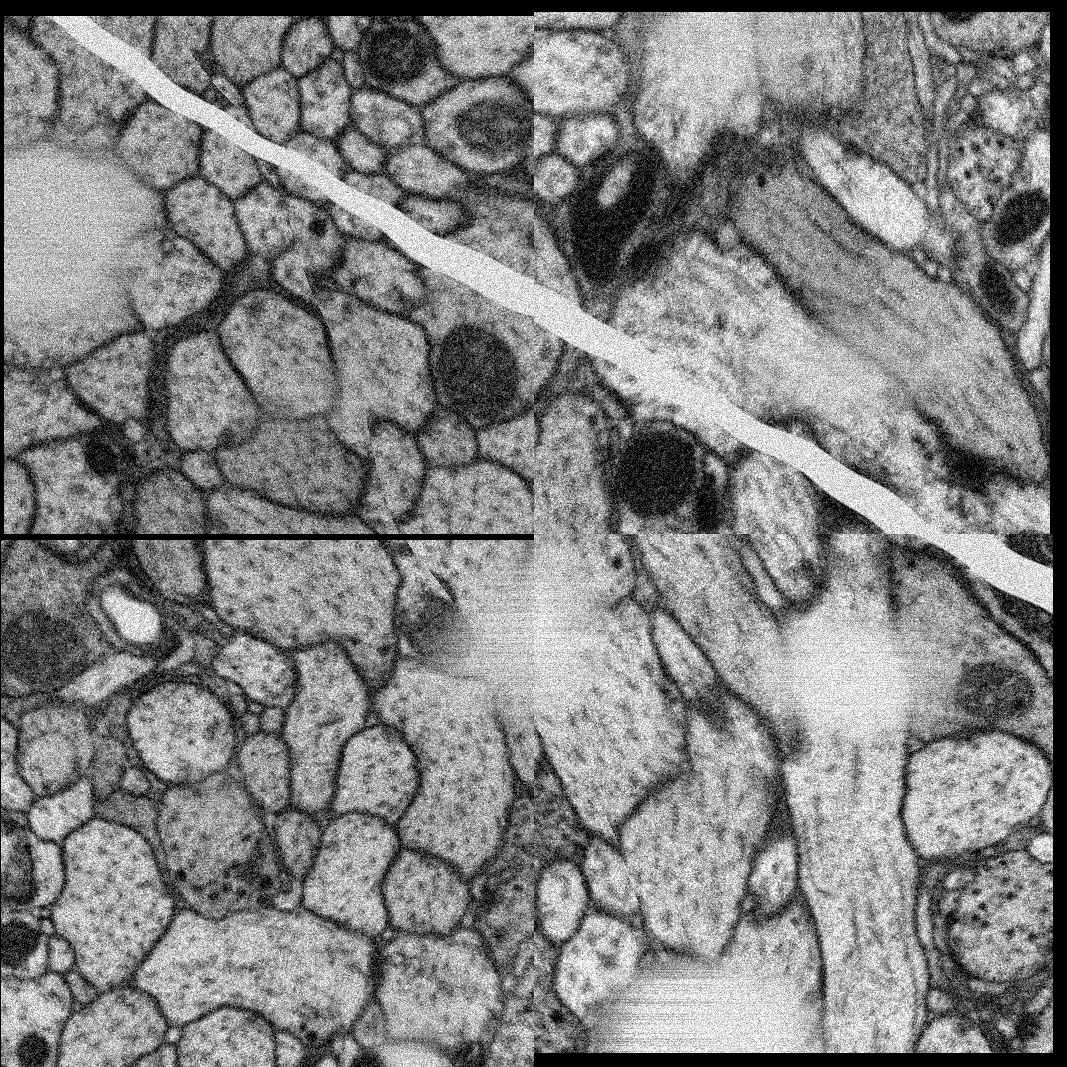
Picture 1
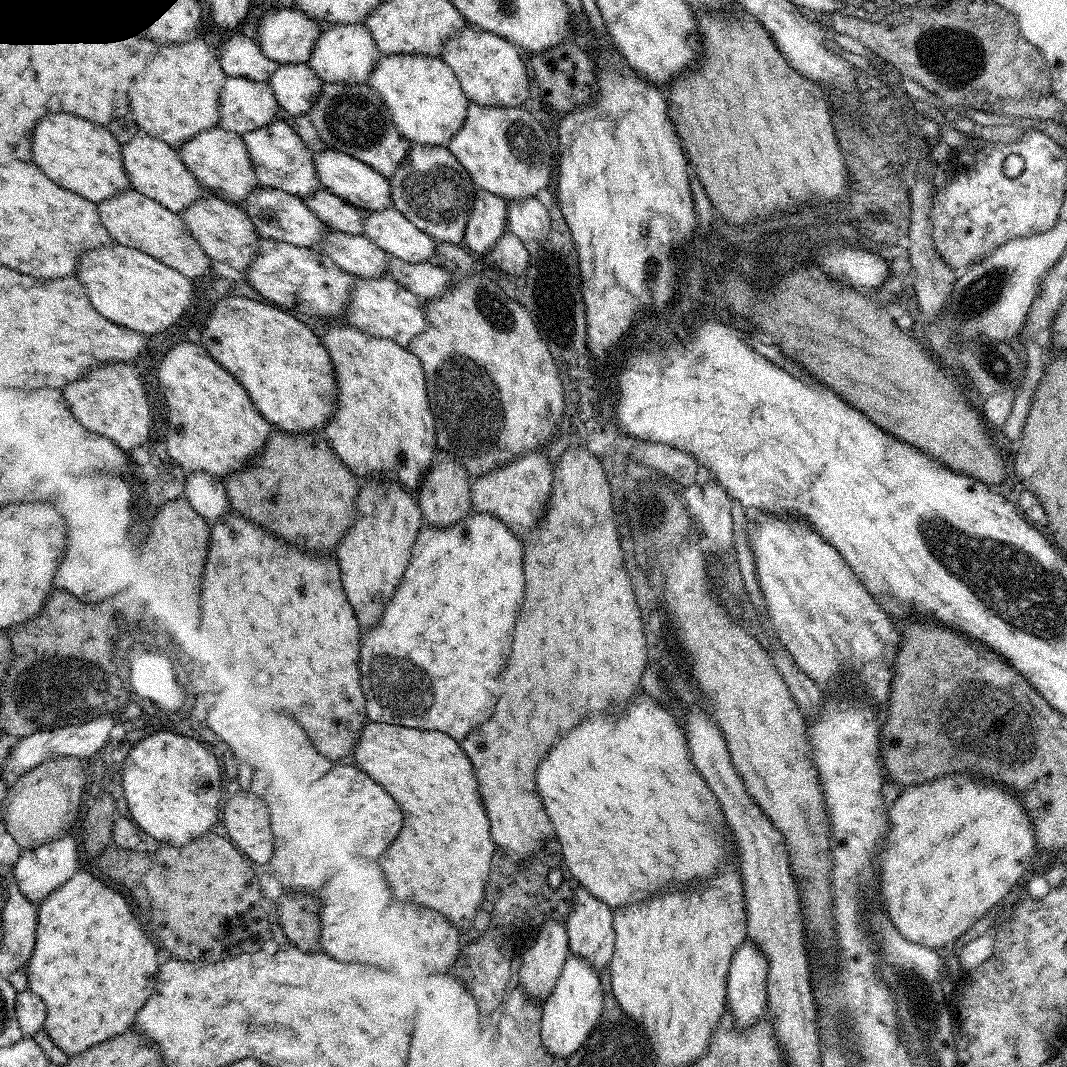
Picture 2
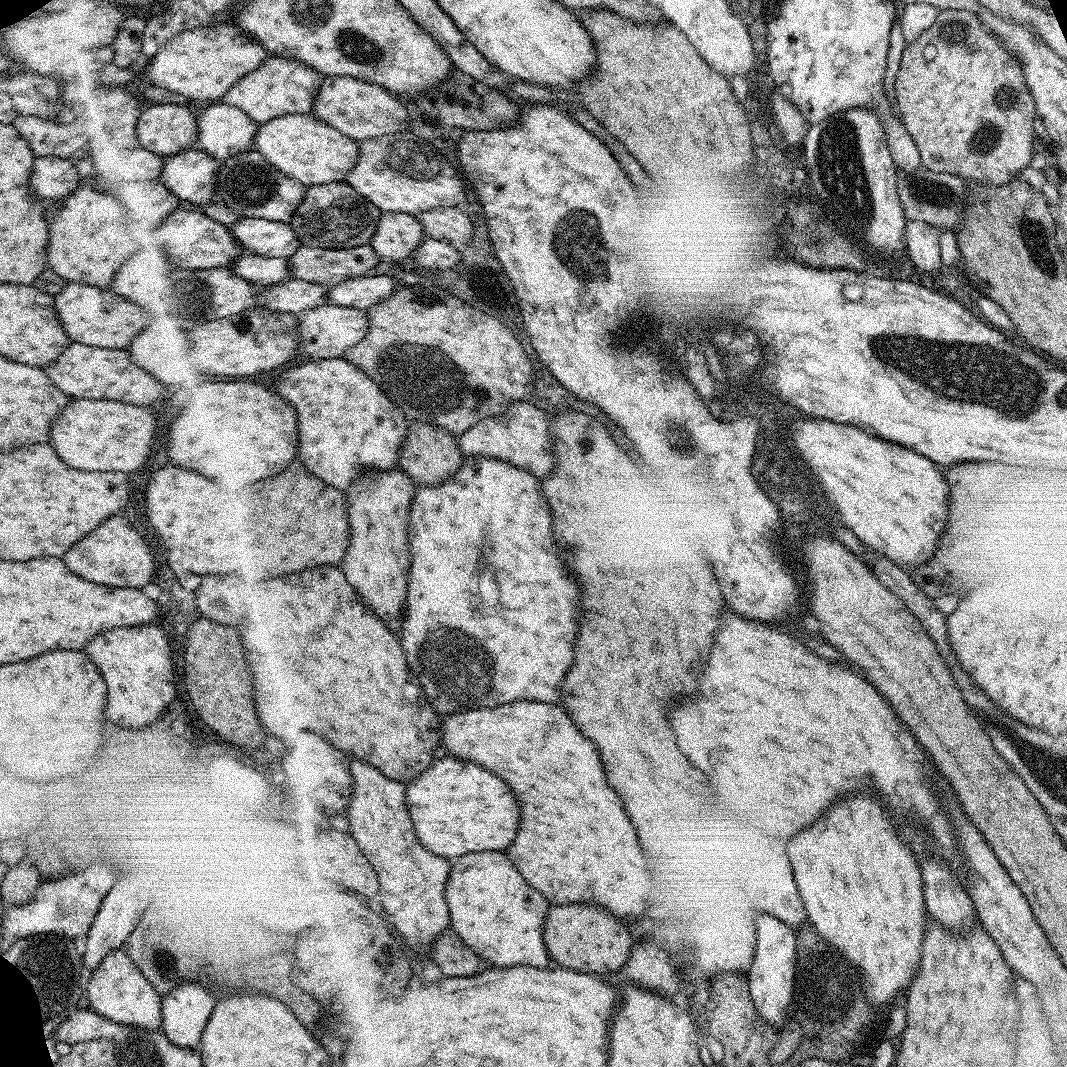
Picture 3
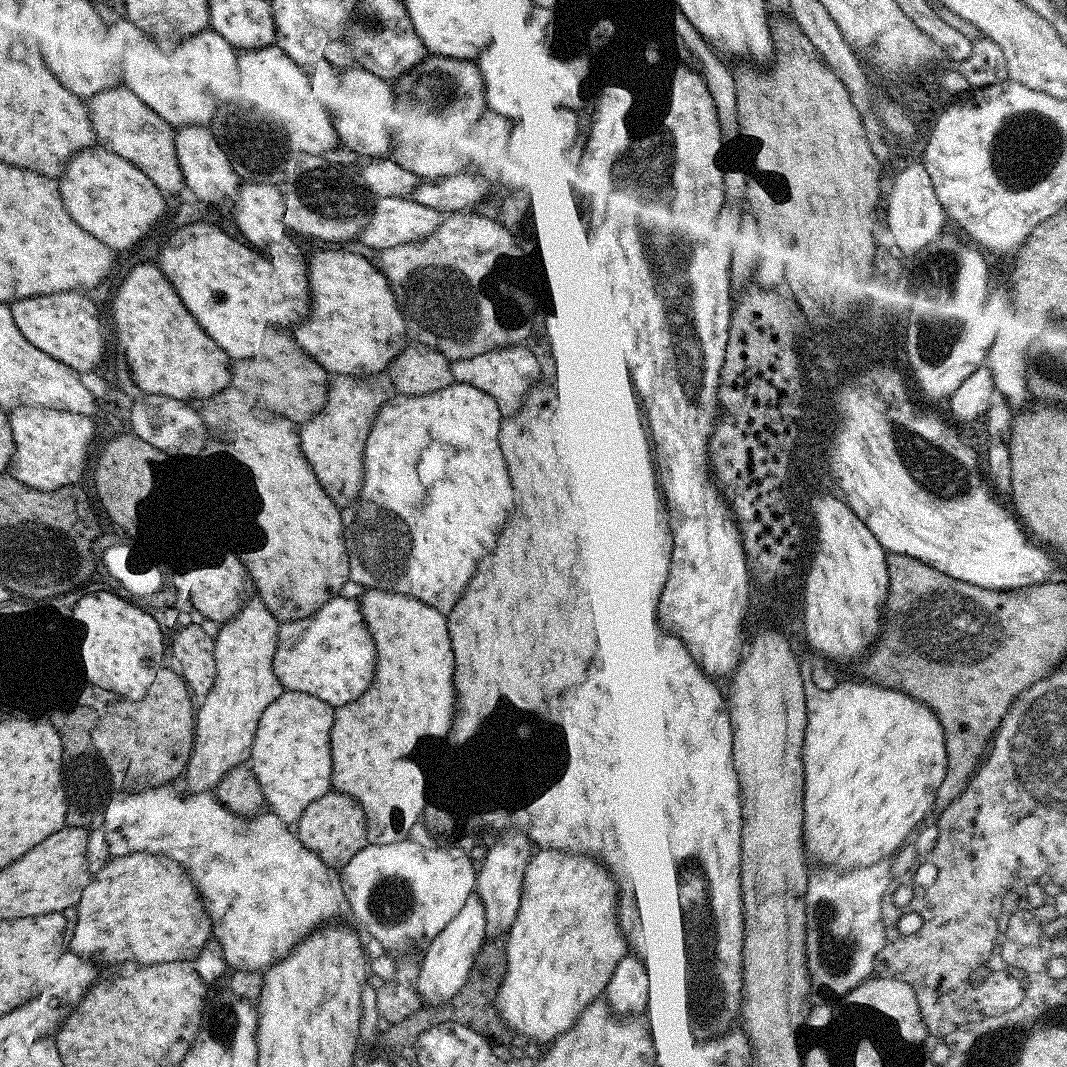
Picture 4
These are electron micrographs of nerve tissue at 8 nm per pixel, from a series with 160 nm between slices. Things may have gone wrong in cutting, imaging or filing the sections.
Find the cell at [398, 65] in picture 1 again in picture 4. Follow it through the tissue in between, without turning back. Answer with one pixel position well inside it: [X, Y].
[381, 36]

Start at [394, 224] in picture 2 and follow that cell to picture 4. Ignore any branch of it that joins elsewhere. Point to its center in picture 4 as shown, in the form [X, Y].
[433, 154]

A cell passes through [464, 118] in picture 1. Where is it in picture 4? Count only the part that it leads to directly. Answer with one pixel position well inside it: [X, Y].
[444, 97]

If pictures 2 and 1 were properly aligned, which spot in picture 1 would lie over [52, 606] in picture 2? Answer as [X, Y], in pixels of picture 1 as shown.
[42, 564]

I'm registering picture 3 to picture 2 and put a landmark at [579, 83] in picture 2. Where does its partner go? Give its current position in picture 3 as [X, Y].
[442, 90]

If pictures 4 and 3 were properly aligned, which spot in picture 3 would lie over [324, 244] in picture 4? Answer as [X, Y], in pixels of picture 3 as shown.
[307, 374]

